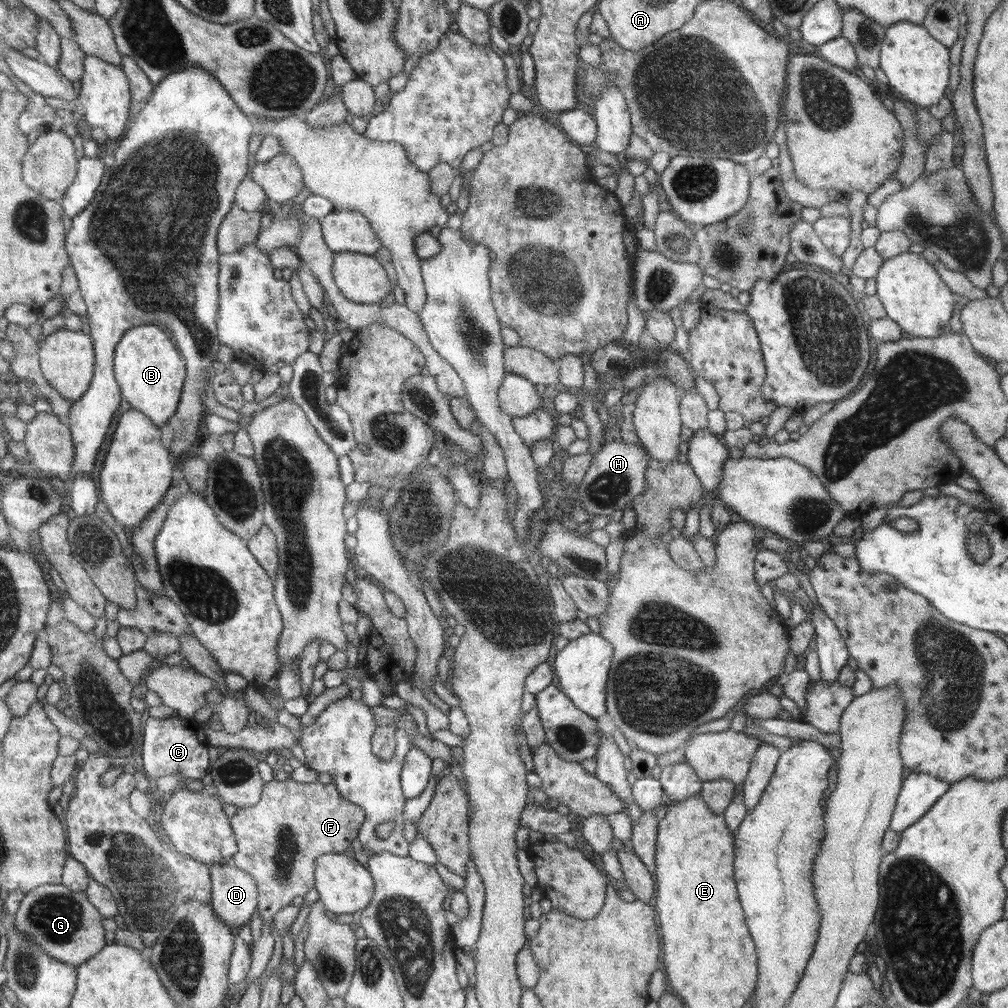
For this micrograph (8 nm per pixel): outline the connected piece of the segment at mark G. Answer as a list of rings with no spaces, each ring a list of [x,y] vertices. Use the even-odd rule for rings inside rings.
[[[62,883],[44,884],[25,893],[12,917],[19,932],[23,932],[48,956],[66,965],[78,967],[106,945],[102,927],[104,917],[87,899],[84,891],[74,892]]]

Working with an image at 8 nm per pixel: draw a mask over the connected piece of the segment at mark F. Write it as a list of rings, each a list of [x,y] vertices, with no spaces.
[[[290,778],[265,782],[260,800],[254,806],[238,808],[229,818],[238,847],[231,863],[256,881],[257,910],[263,922],[262,935],[251,945],[247,983],[258,980],[270,961],[274,938],[268,926],[276,912],[314,888],[316,859],[321,854],[338,854],[350,848],[364,819],[364,808],[346,800],[334,783],[316,781],[302,784]]]

